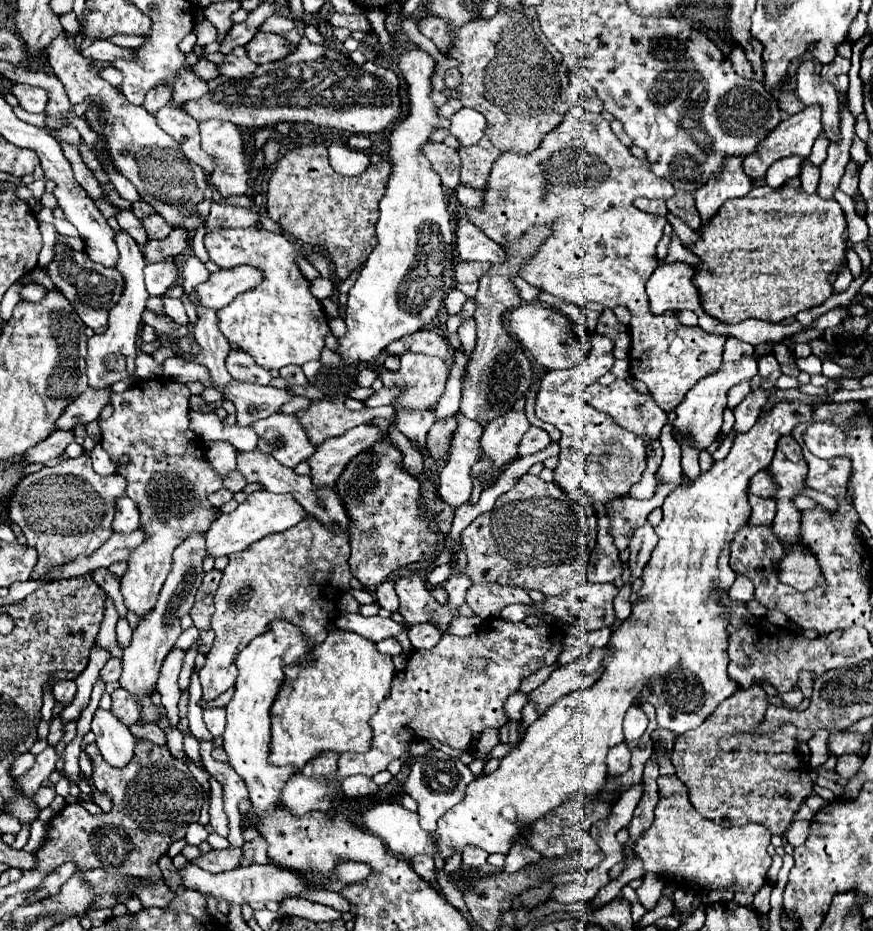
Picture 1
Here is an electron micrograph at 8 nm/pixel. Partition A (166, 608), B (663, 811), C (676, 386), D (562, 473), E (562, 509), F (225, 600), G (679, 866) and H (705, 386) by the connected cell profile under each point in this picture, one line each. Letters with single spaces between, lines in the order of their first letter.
A
B G
C
D
E
F
H

